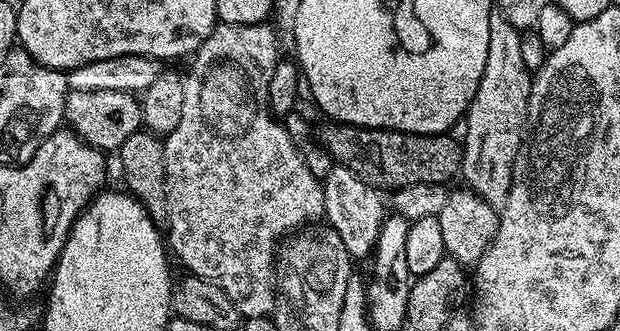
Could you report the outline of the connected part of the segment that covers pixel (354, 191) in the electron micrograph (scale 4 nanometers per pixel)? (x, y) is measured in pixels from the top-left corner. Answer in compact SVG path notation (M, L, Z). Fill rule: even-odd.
M332 164L329 175L322 178L321 184L323 187L323 217L326 224L335 229L337 235L341 235L341 243L345 243L345 251L351 258L370 258L374 254L379 228L383 226L385 216L383 201L379 198L382 197L380 190L373 188L372 185L365 183L361 179L357 179L357 175L353 175L353 171L349 171L346 165L337 164Z

